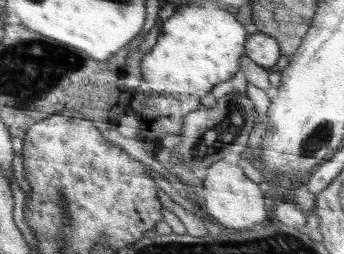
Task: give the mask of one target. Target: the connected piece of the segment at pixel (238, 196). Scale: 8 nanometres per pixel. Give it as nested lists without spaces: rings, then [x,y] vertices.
[[[214,162],[205,172],[202,207],[215,222],[227,229],[243,230],[269,220],[271,211],[265,209],[265,197],[259,185],[250,181],[236,163]]]

